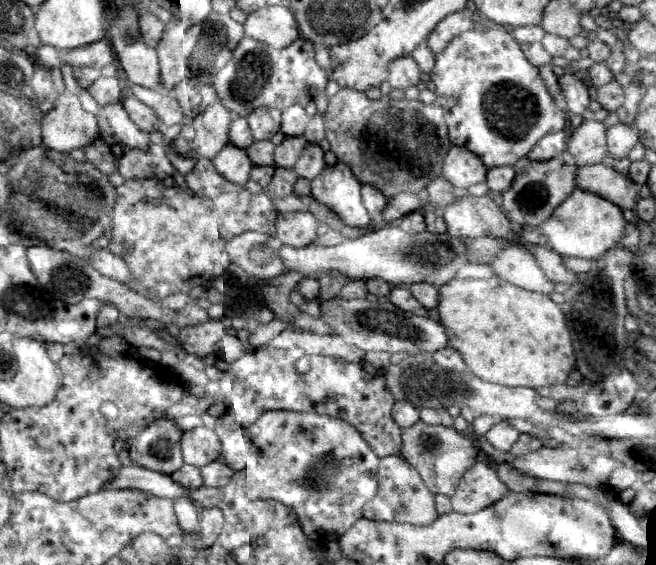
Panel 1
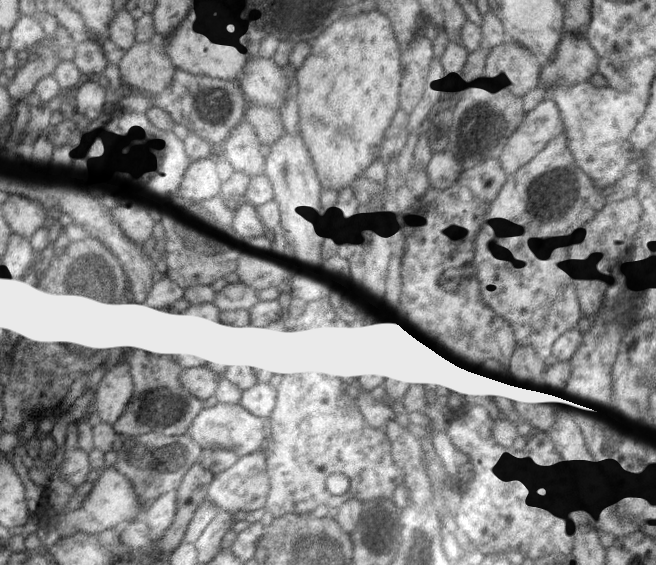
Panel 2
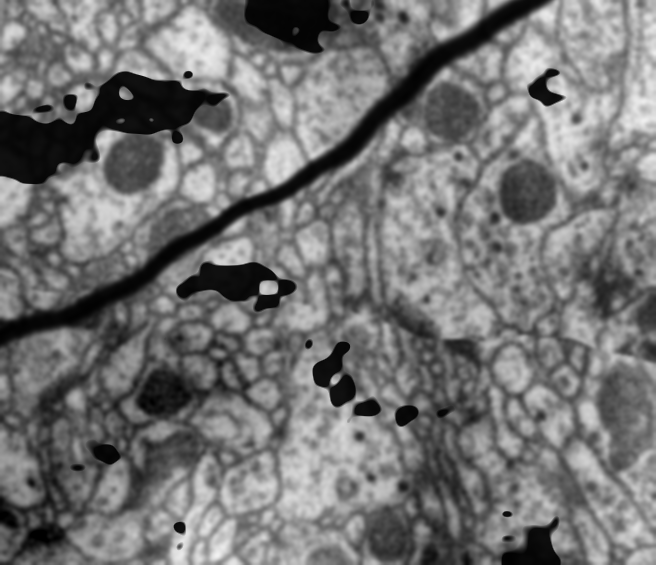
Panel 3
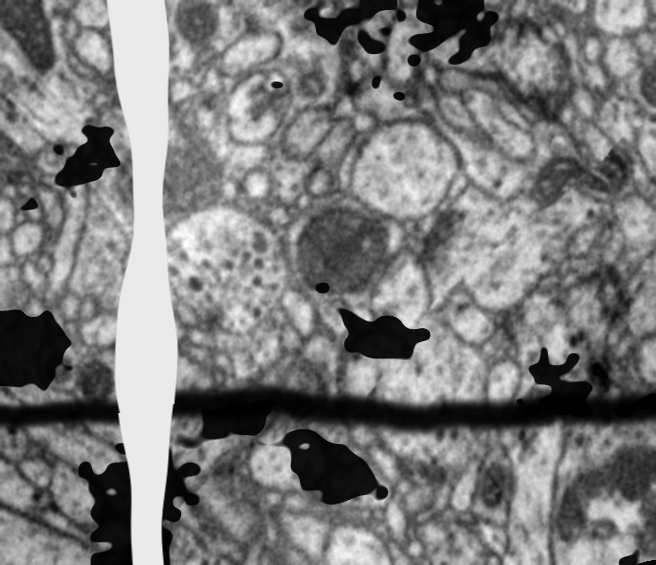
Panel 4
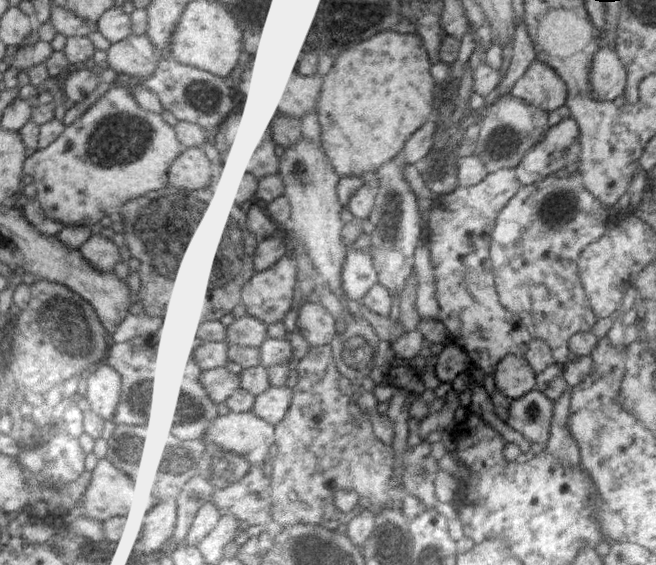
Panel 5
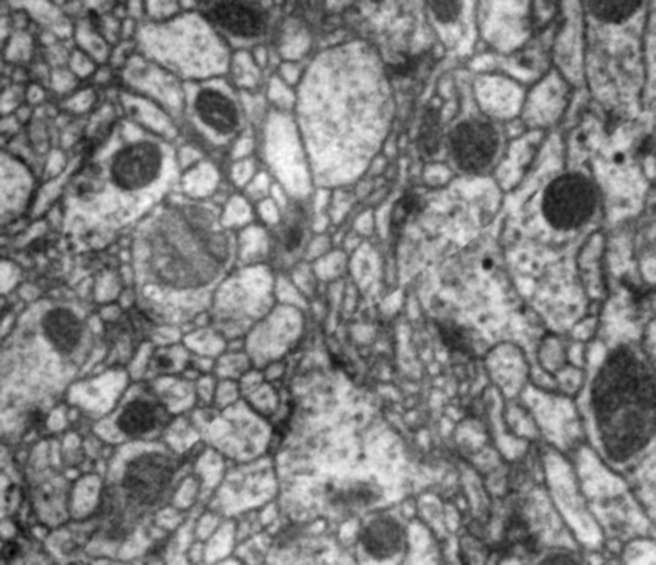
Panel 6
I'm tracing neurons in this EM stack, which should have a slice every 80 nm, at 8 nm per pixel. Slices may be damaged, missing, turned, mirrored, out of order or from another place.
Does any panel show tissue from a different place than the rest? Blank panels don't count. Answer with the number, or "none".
4

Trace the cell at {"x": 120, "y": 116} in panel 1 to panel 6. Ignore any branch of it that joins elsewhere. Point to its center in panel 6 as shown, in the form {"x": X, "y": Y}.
{"x": 223, "y": 544}

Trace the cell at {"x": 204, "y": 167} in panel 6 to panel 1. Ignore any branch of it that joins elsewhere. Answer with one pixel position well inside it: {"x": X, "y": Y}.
{"x": 459, "y": 167}

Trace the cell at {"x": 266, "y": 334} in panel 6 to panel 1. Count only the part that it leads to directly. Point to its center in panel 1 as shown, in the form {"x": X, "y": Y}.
{"x": 297, "y": 230}

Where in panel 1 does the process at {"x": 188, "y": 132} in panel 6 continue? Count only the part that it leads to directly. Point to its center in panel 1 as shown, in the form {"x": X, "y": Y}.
{"x": 587, "y": 143}

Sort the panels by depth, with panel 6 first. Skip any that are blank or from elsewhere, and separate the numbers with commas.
6, 3, 2, 5, 1

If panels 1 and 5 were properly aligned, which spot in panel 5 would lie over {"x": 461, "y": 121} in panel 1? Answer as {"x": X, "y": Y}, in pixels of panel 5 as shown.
{"x": 136, "y": 181}

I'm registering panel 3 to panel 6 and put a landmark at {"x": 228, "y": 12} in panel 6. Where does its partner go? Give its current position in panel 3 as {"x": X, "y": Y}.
{"x": 225, "y": 10}

